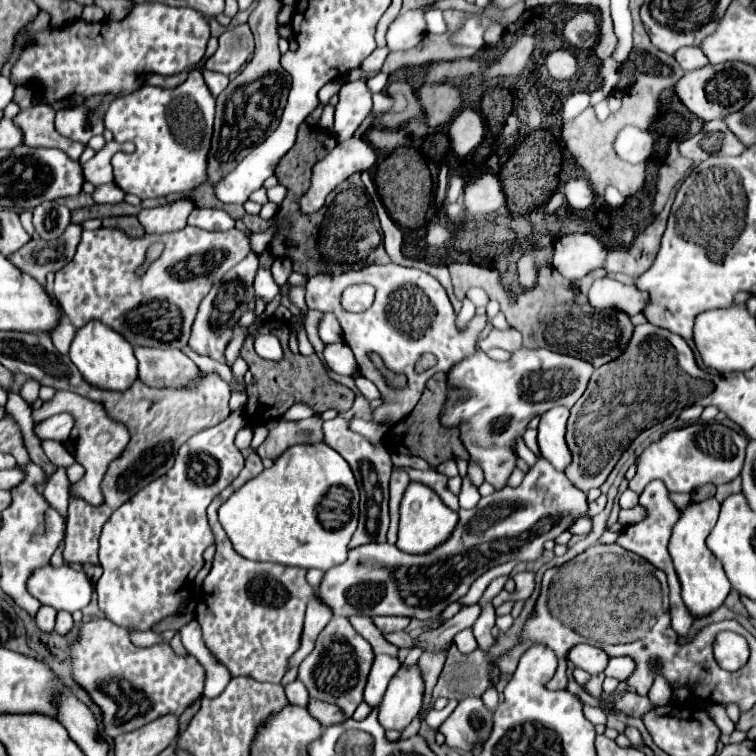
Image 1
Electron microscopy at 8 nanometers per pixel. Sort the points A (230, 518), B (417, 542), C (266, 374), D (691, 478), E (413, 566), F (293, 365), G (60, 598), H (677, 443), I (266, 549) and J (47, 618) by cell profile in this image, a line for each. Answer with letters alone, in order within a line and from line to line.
A I
B
C F
D H
E
G
J

